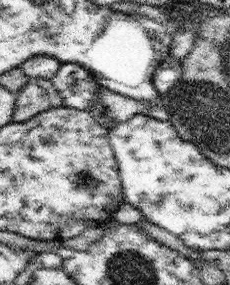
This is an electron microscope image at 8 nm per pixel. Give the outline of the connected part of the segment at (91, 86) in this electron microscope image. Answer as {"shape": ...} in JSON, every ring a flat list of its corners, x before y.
{"shape":[[75,62,62,63,51,78,65,107,90,111,98,100,98,89,102,87,91,72]]}

